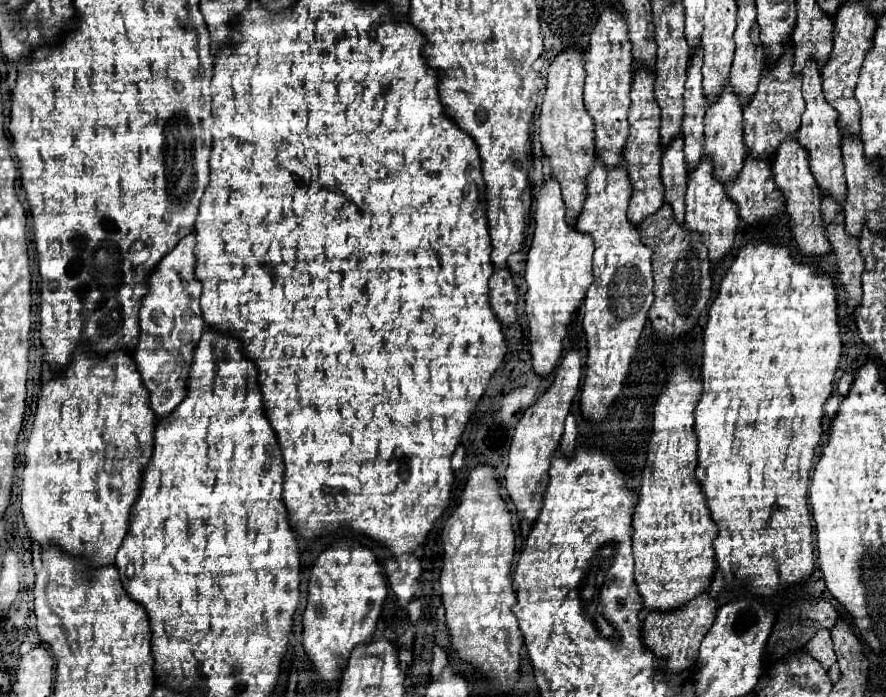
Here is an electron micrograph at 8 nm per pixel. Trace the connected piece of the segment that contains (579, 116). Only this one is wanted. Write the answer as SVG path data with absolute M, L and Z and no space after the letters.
M566 51L558 55L548 69L548 85L544 103L540 109L540 143L542 151L550 163L554 179L562 187L562 199L566 203L566 221L576 223L582 213L586 199L586 177L594 167L594 123L582 103L584 87L584 55L580 51Z

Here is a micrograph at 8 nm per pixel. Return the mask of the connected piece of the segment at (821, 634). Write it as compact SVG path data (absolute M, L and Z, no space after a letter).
M818 631L814 635L814 639L806 645L806 651L810 655L814 655L816 661L820 661L820 665L828 671L834 663L836 663L836 653L832 649L832 637L828 631Z

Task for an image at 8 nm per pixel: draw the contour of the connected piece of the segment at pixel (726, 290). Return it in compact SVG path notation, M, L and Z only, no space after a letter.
M748 243L738 257L734 259L732 267L724 275L720 283L720 291L716 301L710 307L710 321L704 329L704 355L702 355L702 397L696 405L696 437L698 437L698 467L696 467L696 481L706 497L706 505L714 523L718 525L718 537L714 541L716 565L724 575L732 575L738 579L748 591L758 597L772 597L776 593L788 591L788 587L800 587L808 581L814 571L814 547L812 547L812 525L808 513L808 477L812 469L812 459L816 447L822 439L822 417L824 417L824 403L832 393L834 373L838 369L838 361L842 355L842 339L840 339L840 325L838 325L838 305L836 305L836 287L828 275L822 275L812 263L802 263L792 255L786 245L772 245L772 243Z

